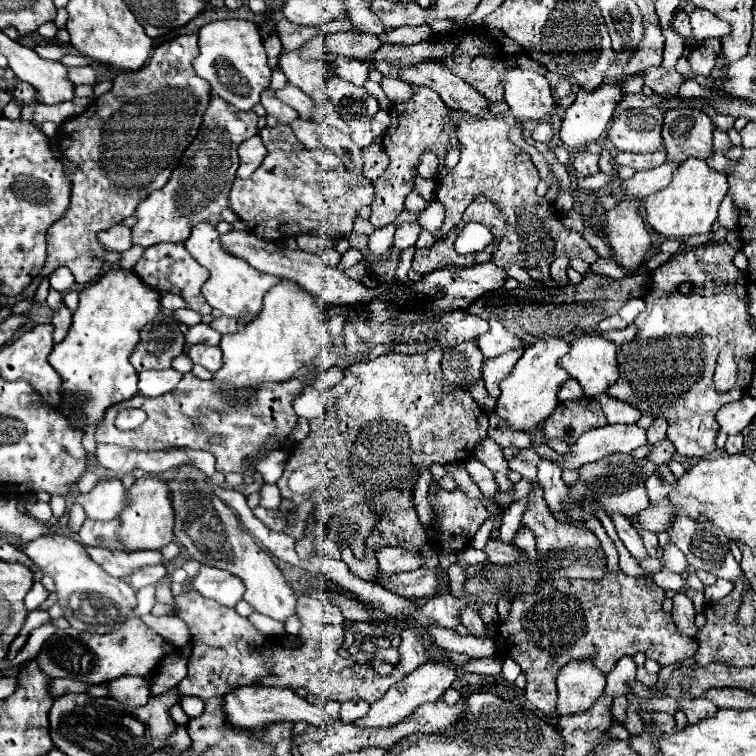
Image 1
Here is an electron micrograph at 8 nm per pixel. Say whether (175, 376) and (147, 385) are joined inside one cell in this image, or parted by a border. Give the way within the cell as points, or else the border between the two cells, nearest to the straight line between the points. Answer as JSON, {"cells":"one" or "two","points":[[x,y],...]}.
{"cells":"one","points":[[161,383]]}

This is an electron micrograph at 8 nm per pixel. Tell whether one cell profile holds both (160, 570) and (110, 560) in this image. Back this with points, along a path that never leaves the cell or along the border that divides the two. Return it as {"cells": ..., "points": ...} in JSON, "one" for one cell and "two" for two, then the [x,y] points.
{"cells":"two","points":[[128,580],[129,576],[132,576],[132,573],[134,571],[140,570],[141,568],[147,566],[156,566],[163,564]]}

